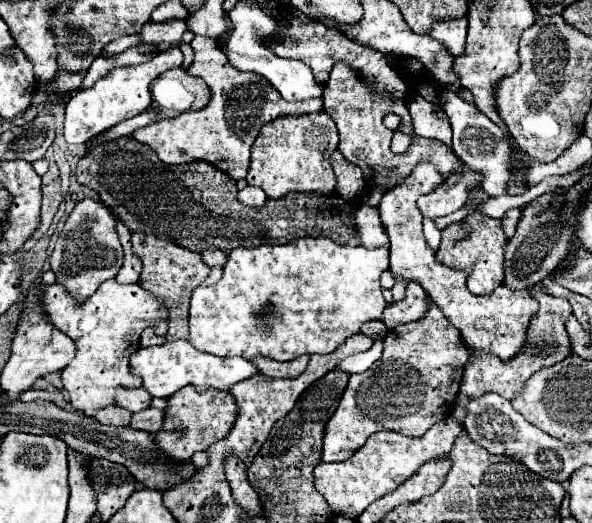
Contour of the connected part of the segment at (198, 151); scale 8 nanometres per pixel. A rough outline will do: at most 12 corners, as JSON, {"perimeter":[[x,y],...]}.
{"perimeter":[[214,39],[186,71],[212,93],[200,111],[132,133],[168,165],[202,159],[246,177],[264,123],[322,111],[238,71]]}

